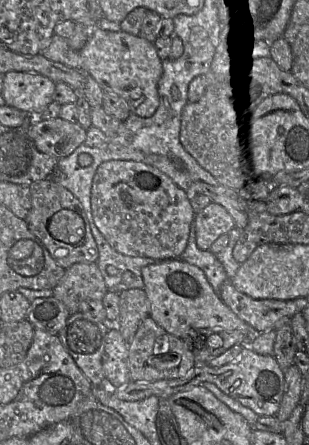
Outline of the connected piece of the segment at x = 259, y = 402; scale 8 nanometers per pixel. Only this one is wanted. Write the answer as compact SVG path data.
M244 345L239 358L229 364L220 367L196 365L184 378L173 380L155 382L131 380L121 388L111 389L111 392L113 396L123 401L140 401L150 396L169 399L177 393L188 391L206 382L216 385L223 393L237 400L259 416L276 416L280 409L284 387L284 371L273 356L258 354L248 345Z

